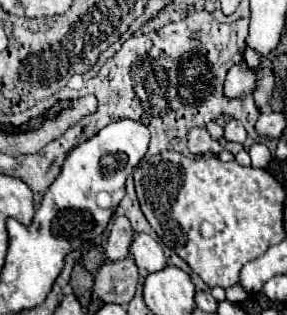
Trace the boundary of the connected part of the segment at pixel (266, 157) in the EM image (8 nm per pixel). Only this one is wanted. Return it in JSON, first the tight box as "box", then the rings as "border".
{"box":[249,144,271,168],"border":[[[253,144],[249,148],[249,156],[253,160],[253,166],[255,168],[265,168],[271,160],[271,154],[269,154],[269,148],[265,144]]]}

